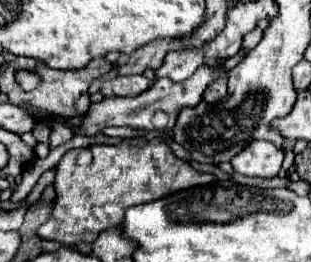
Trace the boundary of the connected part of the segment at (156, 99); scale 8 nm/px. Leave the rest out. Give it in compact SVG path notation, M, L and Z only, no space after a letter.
M202 66L202 70L196 70L196 74L184 82L170 82L168 78L160 78L148 88L146 92L134 96L134 98L104 98L98 104L92 104L82 120L80 126L76 126L76 132L80 130L82 136L96 136L108 126L134 126L144 130L172 130L176 122L176 114L184 106L196 106L202 100L204 90L210 82L214 82L218 76L218 68Z

